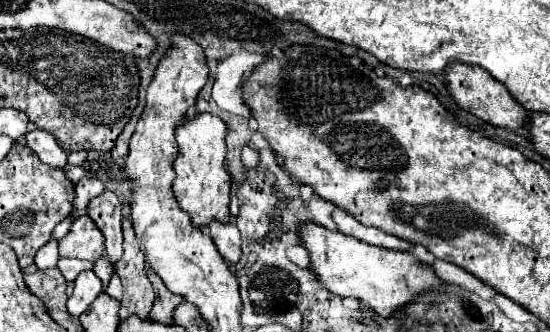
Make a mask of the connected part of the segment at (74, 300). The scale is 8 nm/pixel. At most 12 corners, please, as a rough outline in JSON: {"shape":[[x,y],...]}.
{"shape":[[93,270],[81,272],[67,300],[69,314],[97,298],[103,284]]}

